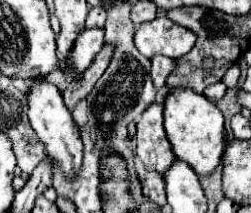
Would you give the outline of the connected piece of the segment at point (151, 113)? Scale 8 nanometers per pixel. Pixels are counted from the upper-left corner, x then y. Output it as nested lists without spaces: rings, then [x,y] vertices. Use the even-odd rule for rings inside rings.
[[[152,103],[148,111],[142,113],[142,119],[136,127],[136,155],[148,171],[164,175],[174,161],[174,153],[170,151],[170,143],[164,133],[162,107]]]

